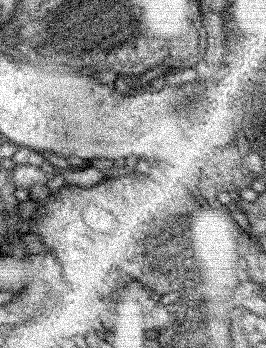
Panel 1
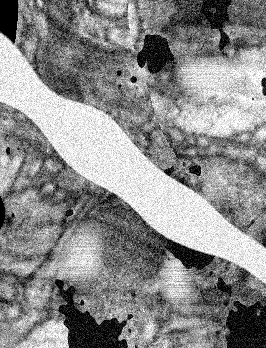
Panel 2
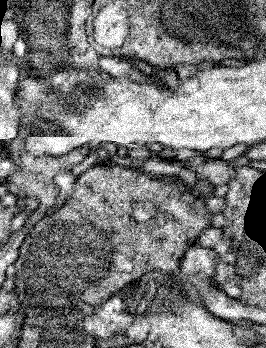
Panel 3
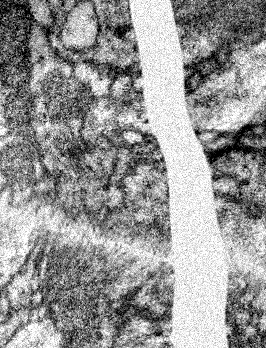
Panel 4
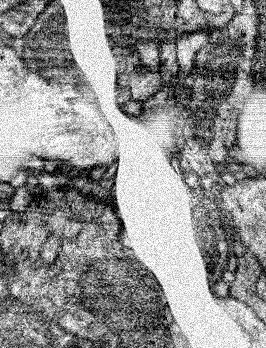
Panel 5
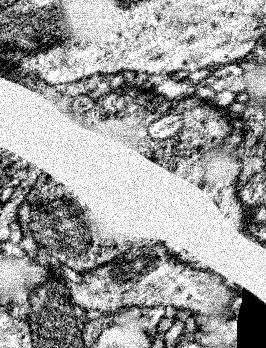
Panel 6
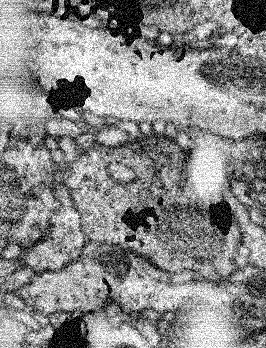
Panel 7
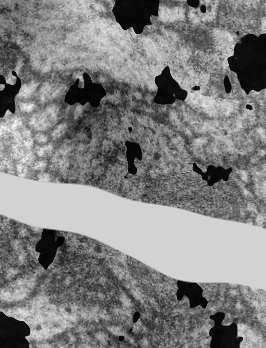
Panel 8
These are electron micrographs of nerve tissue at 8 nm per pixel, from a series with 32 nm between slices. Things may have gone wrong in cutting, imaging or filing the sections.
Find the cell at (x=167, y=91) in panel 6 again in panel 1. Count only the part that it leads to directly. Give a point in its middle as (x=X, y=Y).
(x=90, y=177)

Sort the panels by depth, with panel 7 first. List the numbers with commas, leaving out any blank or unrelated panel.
7, 6, 1, 3, 8, 2, 4, 5

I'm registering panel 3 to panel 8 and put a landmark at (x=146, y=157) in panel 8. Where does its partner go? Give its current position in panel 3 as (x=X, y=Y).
(x=117, y=208)

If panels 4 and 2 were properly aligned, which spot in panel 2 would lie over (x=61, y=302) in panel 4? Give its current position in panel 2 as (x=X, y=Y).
(x=92, y=297)

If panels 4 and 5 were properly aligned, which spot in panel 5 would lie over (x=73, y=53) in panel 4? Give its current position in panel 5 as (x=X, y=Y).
(x=214, y=23)

